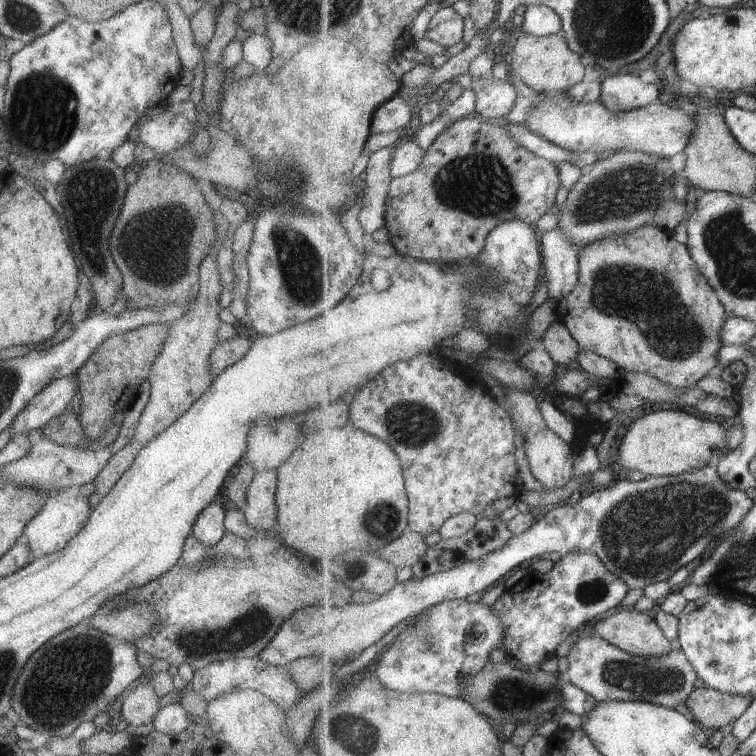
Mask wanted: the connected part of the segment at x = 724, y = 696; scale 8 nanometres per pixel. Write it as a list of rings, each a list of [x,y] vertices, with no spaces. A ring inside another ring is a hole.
[[[697,688],[685,706],[700,724],[708,730],[716,731],[721,726],[739,719],[753,703],[753,697],[733,695],[719,691],[718,689]]]

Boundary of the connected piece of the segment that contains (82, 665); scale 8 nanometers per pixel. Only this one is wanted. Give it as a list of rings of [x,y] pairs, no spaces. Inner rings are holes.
[[[83,622],[47,640],[37,648],[18,672],[12,693],[12,709],[25,727],[49,738],[67,737],[81,722],[91,722],[95,716],[106,712],[108,707],[144,674],[137,664],[137,652],[133,643],[111,637]]]

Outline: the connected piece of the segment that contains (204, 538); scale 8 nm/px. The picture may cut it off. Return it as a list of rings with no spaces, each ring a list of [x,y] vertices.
[[[218,501],[209,504],[195,518],[190,536],[204,546],[216,544],[226,532],[223,527],[224,512],[225,507],[220,508]]]

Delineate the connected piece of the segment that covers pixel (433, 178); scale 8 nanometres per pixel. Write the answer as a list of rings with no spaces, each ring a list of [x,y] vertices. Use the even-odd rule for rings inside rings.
[[[477,114],[455,121],[434,140],[414,171],[393,177],[386,202],[385,226],[397,253],[416,260],[439,262],[447,267],[456,262],[475,261],[496,227],[511,220],[534,225],[555,206],[555,196],[562,186],[558,164],[518,146],[504,132],[505,127]]]

